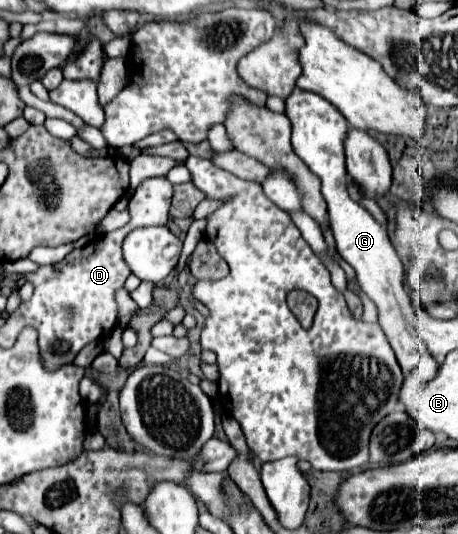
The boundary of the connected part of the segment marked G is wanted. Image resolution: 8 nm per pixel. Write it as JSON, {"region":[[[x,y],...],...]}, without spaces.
{"region":[[[295,88],[289,98],[285,100],[285,114],[291,120],[293,134],[291,144],[295,154],[307,164],[307,168],[319,176],[321,180],[321,194],[327,202],[329,224],[337,242],[337,250],[345,262],[353,266],[357,272],[357,282],[365,290],[365,294],[377,304],[379,308],[379,326],[383,328],[391,348],[399,364],[403,366],[405,374],[415,370],[417,354],[415,350],[423,346],[423,340],[409,326],[409,320],[415,312],[411,296],[403,288],[403,264],[385,232],[385,228],[357,202],[351,200],[347,194],[347,170],[345,170],[345,156],[343,156],[343,140],[347,132],[347,120],[331,102],[321,98],[315,92]]]}

